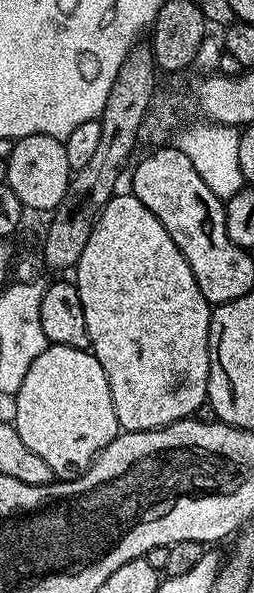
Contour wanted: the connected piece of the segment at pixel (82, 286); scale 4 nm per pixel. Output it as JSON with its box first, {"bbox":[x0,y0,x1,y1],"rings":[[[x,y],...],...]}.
{"bbox":[73,192,212,431],"rings":[[[130,192],[116,193],[105,204],[105,208],[96,217],[95,227],[89,236],[89,244],[85,244],[85,252],[81,252],[81,260],[73,267],[73,281],[79,290],[81,296],[81,308],[85,308],[85,328],[89,336],[90,351],[94,354],[95,359],[101,364],[105,376],[109,380],[109,392],[113,396],[113,412],[117,412],[117,420],[124,431],[129,430],[159,430],[163,426],[168,426],[174,422],[180,422],[183,418],[190,418],[194,415],[195,410],[203,402],[207,401],[207,385],[209,384],[209,324],[211,323],[212,303],[201,296],[197,288],[197,280],[185,260],[185,256],[173,244],[169,232],[137,200],[134,194]]]}

